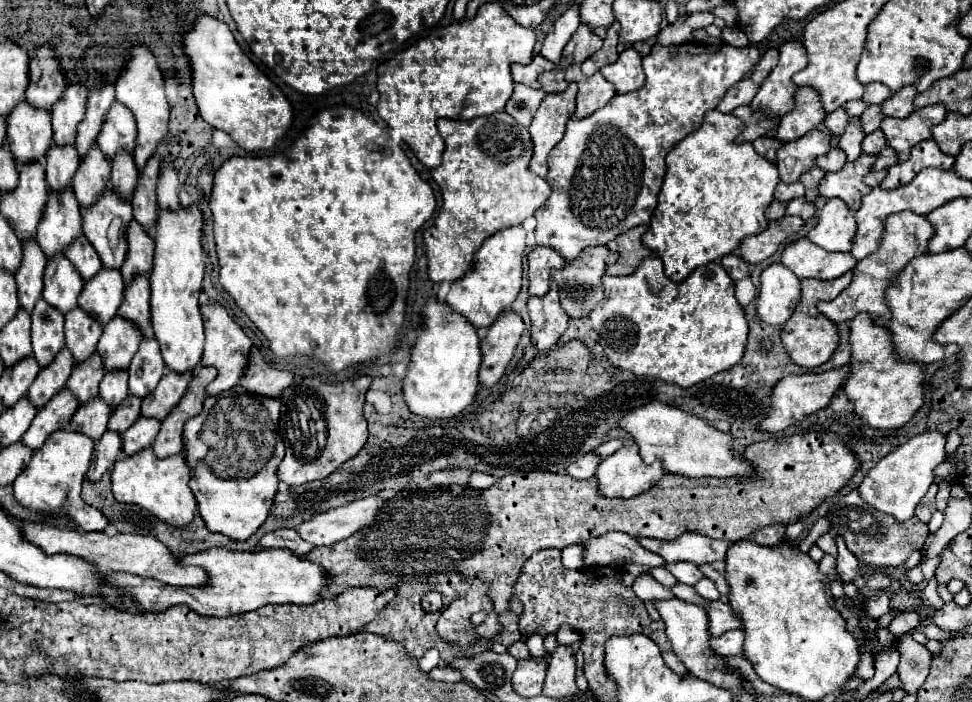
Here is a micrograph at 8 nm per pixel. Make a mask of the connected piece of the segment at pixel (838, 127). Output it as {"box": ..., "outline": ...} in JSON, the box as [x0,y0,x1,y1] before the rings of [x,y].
{"box":[824,109,848,137],"outline":[[[836,109],[834,113],[828,113],[824,119],[824,127],[836,137],[840,137],[844,133],[846,123],[848,123],[848,113],[844,109]]]}

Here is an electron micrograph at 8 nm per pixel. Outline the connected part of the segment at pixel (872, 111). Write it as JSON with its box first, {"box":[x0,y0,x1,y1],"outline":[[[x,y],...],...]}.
{"box":[860,105,884,133],"outline":[[[870,105],[870,107],[860,115],[860,121],[862,121],[862,129],[864,129],[864,133],[872,133],[874,129],[878,129],[882,119],[884,119],[884,113],[882,113],[880,105]]]}

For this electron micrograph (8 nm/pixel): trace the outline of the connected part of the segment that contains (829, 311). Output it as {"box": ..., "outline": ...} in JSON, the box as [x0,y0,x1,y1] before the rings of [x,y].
{"box":[818,211,932,325],"outline":[[[902,211],[896,215],[890,215],[884,221],[884,233],[880,239],[880,247],[876,253],[860,259],[854,267],[854,275],[850,285],[832,301],[820,301],[818,311],[828,317],[832,323],[844,323],[850,321],[858,313],[868,313],[874,321],[874,325],[888,325],[890,321],[890,309],[884,301],[884,289],[890,283],[890,279],[914,257],[926,253],[928,237],[932,237],[932,225],[928,225],[928,219],[924,215],[916,215],[912,211]]]}

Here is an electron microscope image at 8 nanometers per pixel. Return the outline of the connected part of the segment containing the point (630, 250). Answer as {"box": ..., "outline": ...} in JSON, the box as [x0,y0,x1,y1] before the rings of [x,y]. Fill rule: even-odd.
{"box":[606,225,652,275],"outline":[[[642,225],[642,227],[636,227],[636,229],[630,229],[626,231],[624,235],[616,237],[614,241],[608,243],[608,249],[616,251],[620,257],[614,265],[610,265],[606,269],[606,275],[630,275],[638,269],[638,265],[652,255],[650,249],[646,249],[640,241],[640,237],[644,235],[648,227]]]}

